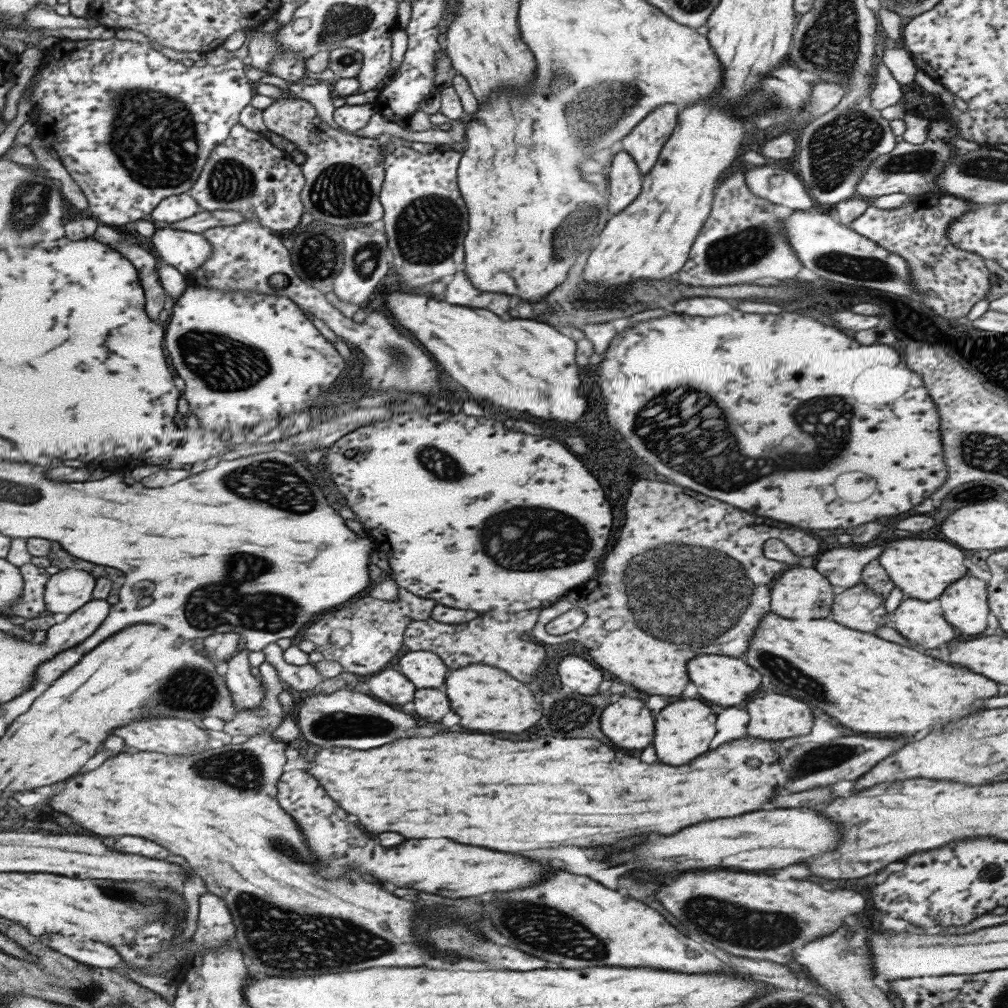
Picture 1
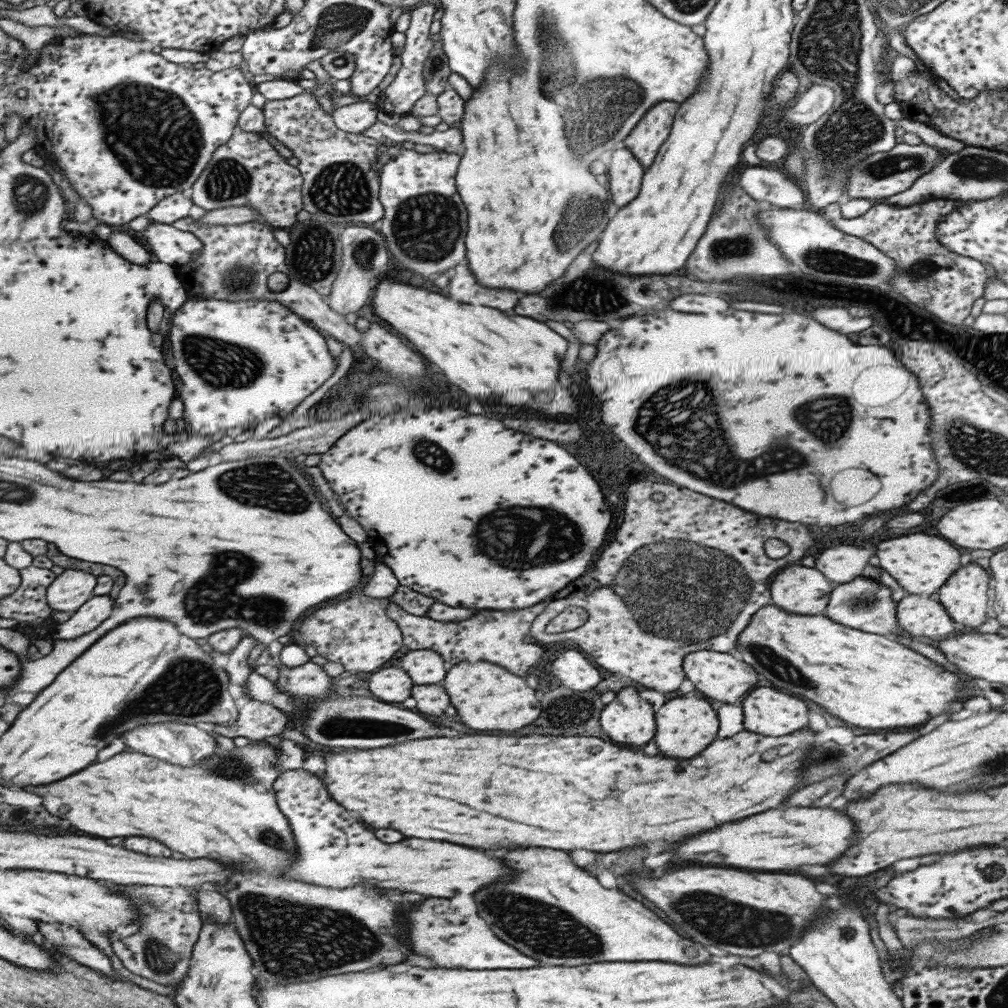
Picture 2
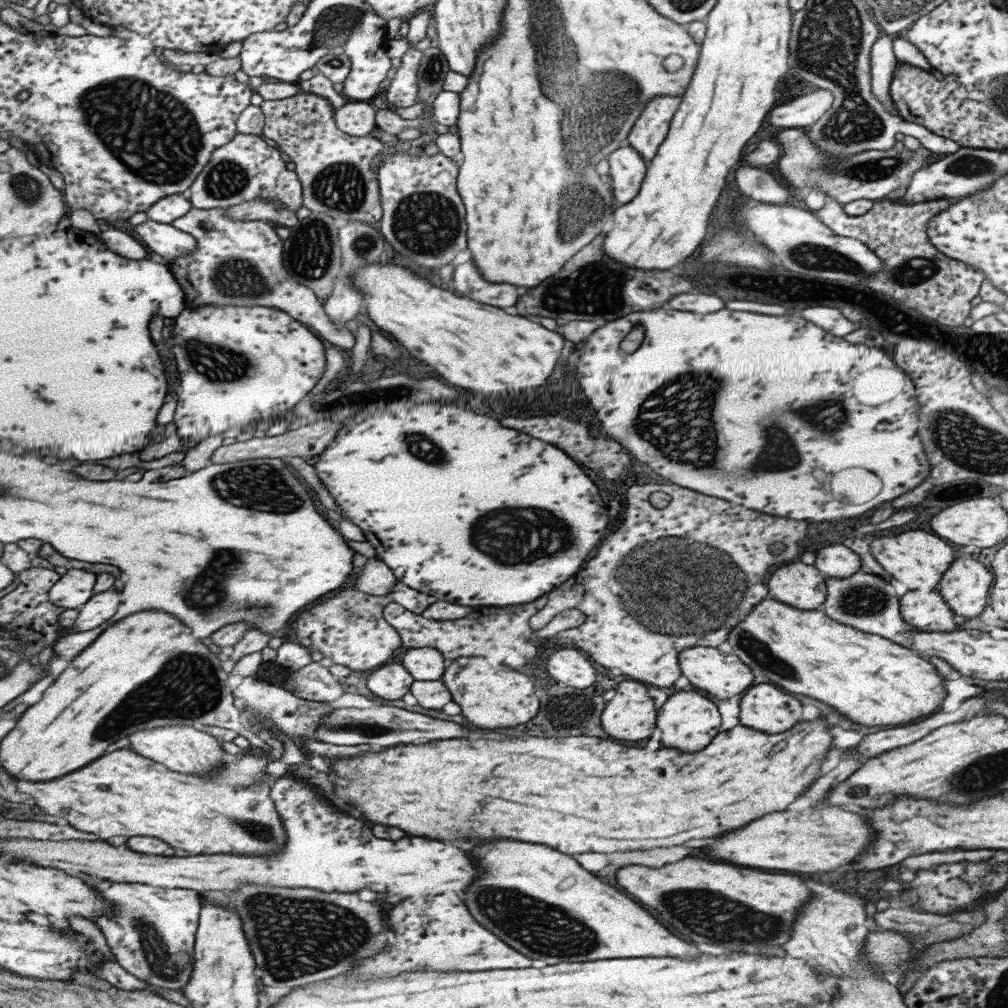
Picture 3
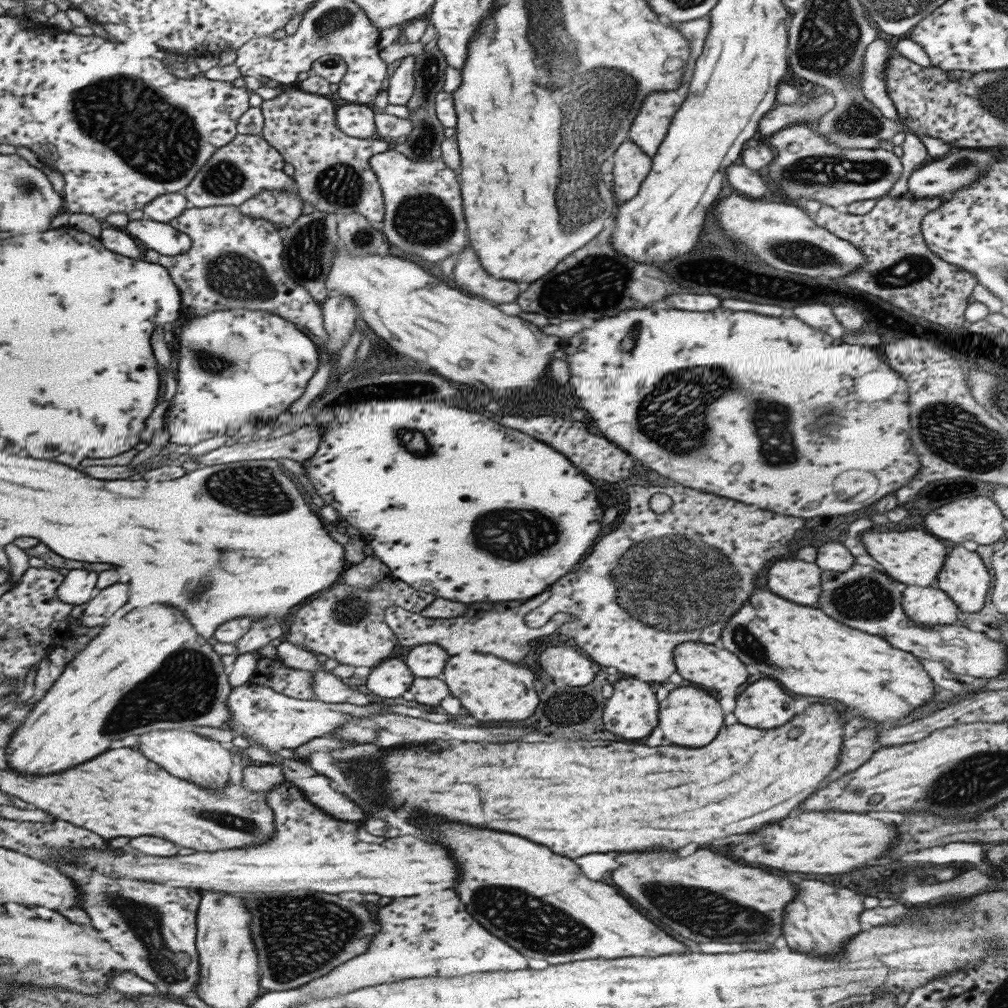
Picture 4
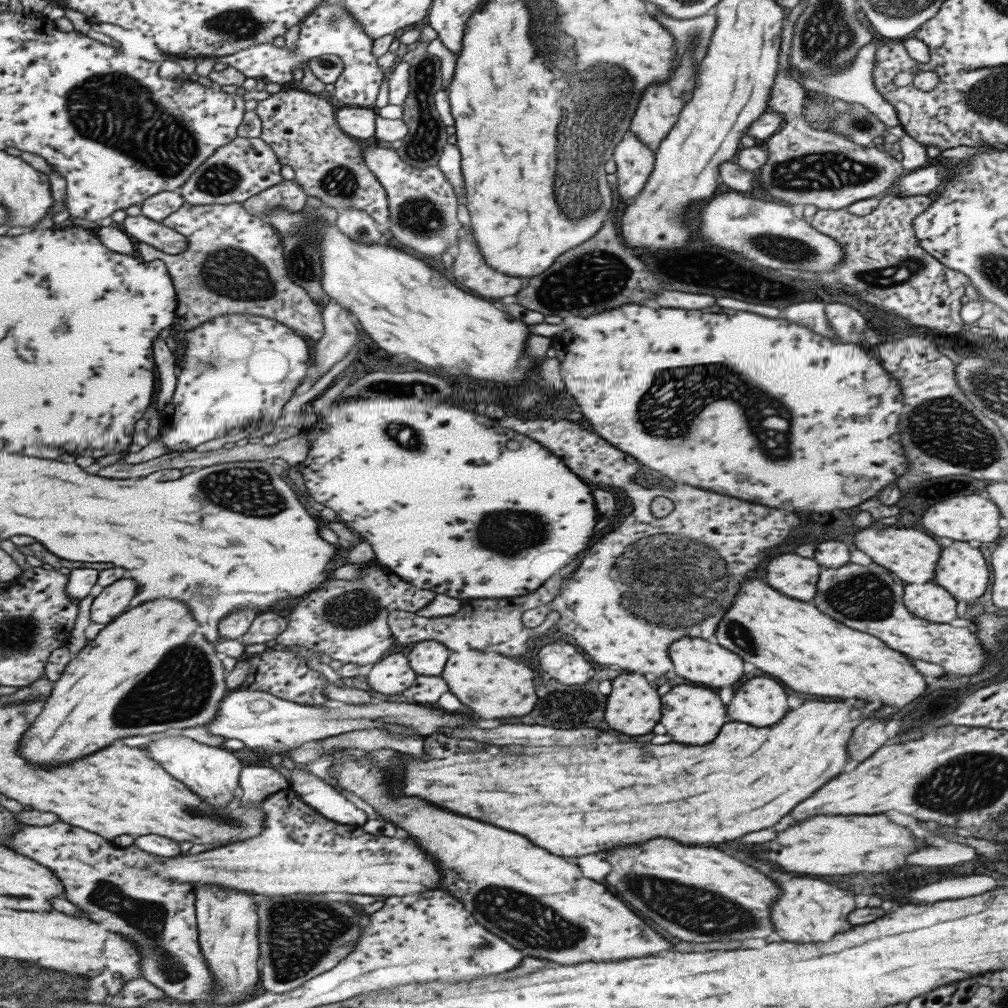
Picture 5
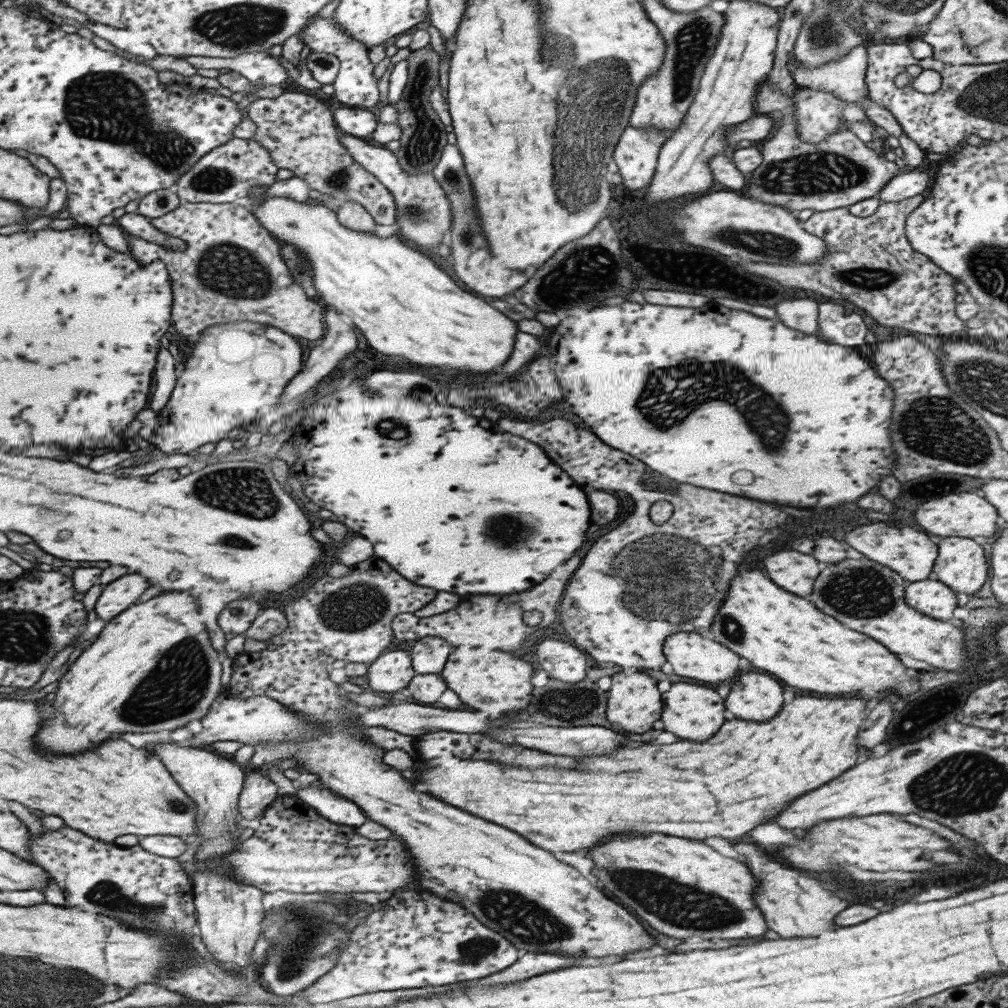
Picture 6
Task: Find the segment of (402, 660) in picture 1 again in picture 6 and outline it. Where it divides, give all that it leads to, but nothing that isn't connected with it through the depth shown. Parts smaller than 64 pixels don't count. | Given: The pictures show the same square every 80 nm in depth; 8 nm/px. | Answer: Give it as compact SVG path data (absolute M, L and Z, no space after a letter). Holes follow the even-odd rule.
M426 636L415 641L411 648L411 666L415 674L441 672L451 646L436 636Z

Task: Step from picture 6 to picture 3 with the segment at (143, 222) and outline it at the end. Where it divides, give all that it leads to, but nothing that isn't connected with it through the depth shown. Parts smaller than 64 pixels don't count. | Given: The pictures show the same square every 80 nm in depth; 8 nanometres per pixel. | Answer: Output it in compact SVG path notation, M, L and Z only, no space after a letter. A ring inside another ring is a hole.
M148 219L129 230L137 238L143 239L147 247L163 260L184 258L198 247L198 242L190 233L175 229L173 224L161 224Z

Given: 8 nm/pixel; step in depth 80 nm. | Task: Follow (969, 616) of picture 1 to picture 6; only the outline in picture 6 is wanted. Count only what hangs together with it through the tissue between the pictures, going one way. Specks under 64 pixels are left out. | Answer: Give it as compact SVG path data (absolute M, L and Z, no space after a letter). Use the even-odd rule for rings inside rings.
M942 537L936 545L938 549L932 571L937 580L946 584L955 594L963 592L969 597L975 594L987 580L987 564L981 545L963 537Z

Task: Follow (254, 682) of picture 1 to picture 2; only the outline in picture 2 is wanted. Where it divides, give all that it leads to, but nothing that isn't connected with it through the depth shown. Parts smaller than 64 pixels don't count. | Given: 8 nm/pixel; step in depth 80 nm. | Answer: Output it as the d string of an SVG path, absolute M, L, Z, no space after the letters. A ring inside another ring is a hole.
M243 637L228 653L227 665L224 671L228 674L228 681L231 684L237 684L242 688L244 695L244 702L252 700L246 690L244 684L247 675L251 671L248 666L248 654L250 650L256 645L256 640L251 637Z

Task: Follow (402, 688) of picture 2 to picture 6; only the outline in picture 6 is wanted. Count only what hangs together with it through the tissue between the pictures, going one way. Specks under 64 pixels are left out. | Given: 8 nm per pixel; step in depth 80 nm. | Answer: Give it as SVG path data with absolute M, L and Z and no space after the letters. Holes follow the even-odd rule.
M402 649L385 650L368 666L366 675L371 692L401 690L415 675L410 653Z

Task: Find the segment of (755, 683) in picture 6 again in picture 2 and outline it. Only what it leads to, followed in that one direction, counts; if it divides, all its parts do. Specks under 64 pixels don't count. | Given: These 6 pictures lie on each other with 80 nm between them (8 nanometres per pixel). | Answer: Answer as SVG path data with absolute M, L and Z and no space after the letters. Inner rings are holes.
M754 688L741 700L745 730L777 738L807 726L807 708L801 700L771 688Z

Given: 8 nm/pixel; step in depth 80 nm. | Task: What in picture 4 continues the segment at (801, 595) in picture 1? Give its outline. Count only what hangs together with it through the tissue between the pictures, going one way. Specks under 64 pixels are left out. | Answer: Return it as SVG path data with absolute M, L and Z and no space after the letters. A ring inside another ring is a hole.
M789 557L773 560L767 568L767 583L765 588L787 601L811 607L817 602L817 597L820 593L821 573L822 571L814 562L807 564L807 562L793 560L793 558Z

